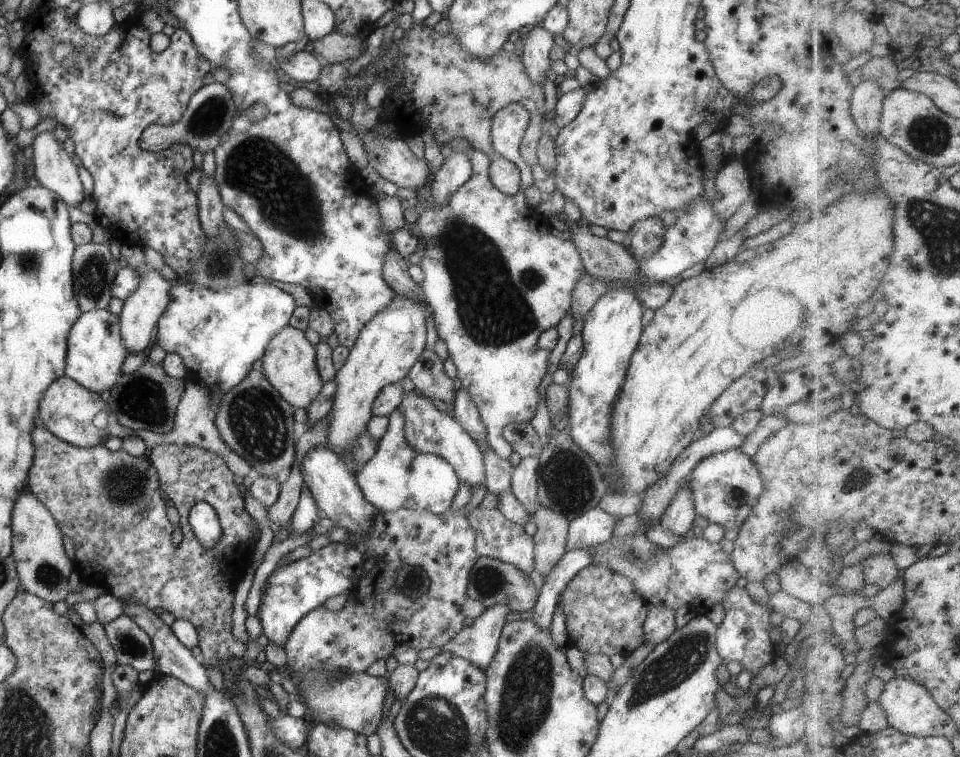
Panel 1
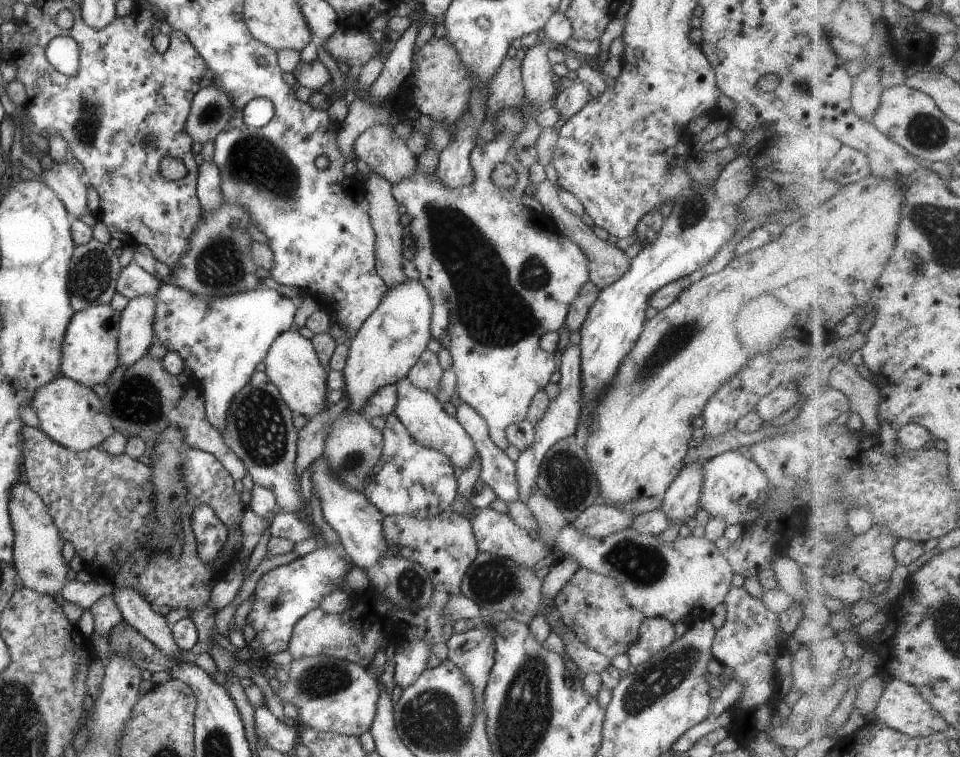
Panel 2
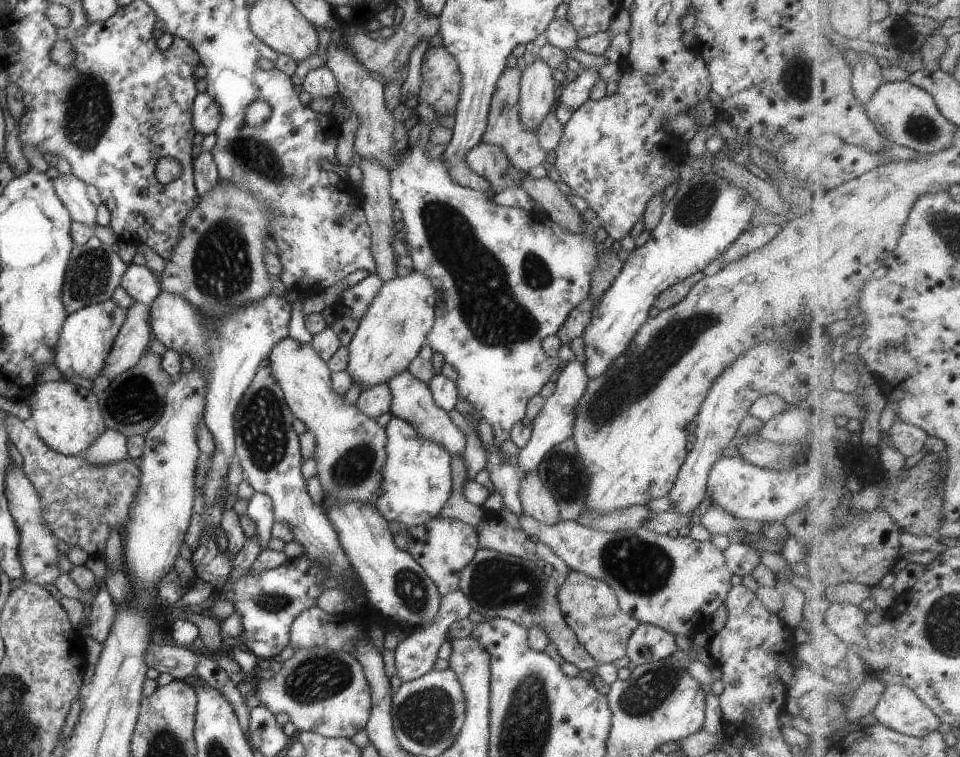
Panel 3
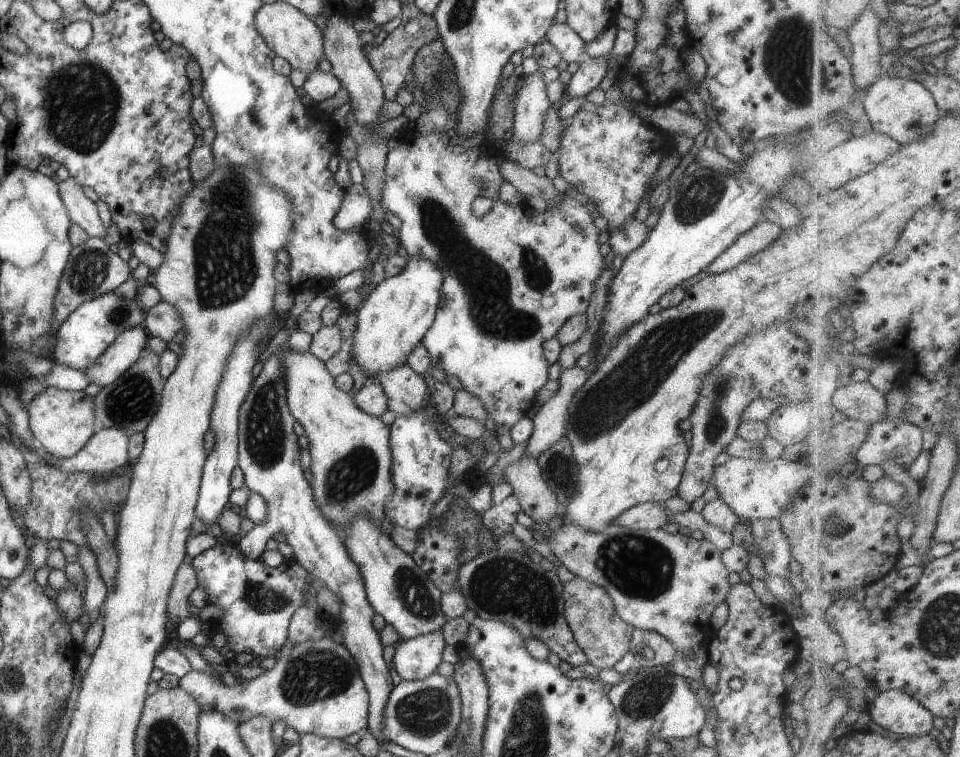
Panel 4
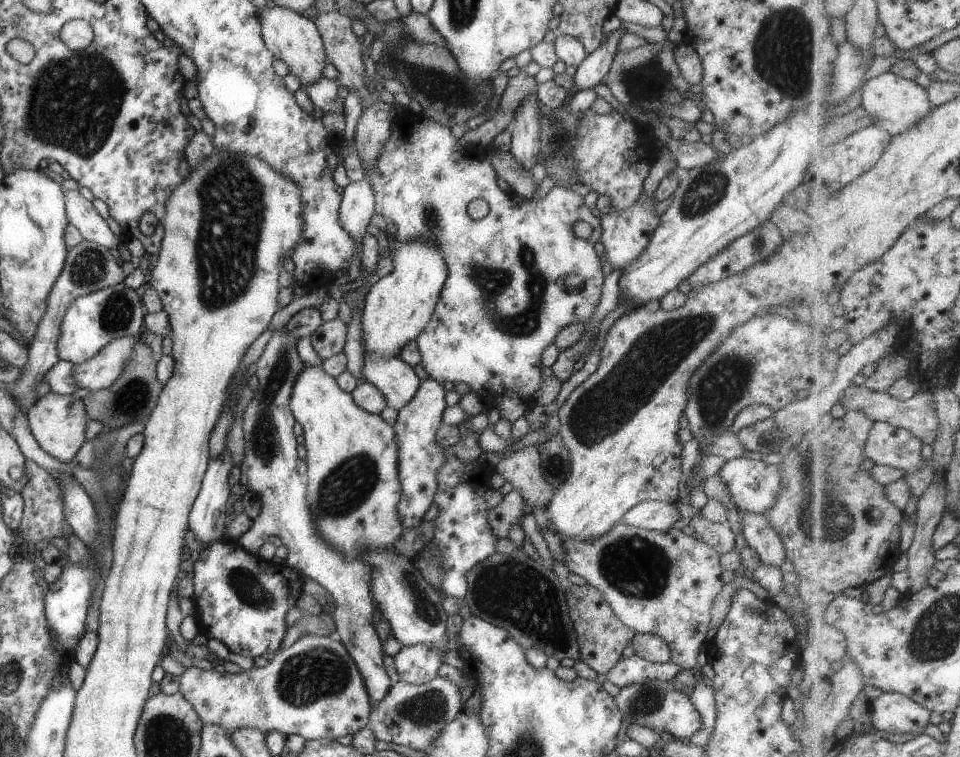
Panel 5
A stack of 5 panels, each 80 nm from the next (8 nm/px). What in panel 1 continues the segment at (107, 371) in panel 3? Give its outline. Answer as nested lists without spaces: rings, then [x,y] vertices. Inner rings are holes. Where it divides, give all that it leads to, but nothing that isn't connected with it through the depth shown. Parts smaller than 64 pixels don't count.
[[[139,245],[135,246],[122,246],[120,250],[121,258],[127,262],[128,266],[135,268],[139,274],[141,274],[141,284],[137,284],[137,288],[129,294],[129,297],[123,301],[123,306],[119,312],[119,334],[121,342],[123,342],[123,348],[125,348],[126,356],[129,354],[137,354],[137,352],[147,353],[149,347],[153,343],[154,327],[159,319],[159,316],[163,314],[163,310],[167,308],[167,292],[173,285],[173,282],[165,280],[161,277],[158,270],[152,270],[145,266],[143,260],[143,252]]]

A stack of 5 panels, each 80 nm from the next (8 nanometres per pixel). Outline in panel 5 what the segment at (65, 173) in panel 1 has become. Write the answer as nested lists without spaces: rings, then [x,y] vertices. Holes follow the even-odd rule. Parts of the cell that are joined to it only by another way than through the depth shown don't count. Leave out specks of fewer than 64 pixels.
[[[75,188],[64,191],[64,208],[68,224],[81,234],[83,241],[95,244],[101,252],[117,249],[124,240],[114,236],[93,208],[92,202],[85,200]]]

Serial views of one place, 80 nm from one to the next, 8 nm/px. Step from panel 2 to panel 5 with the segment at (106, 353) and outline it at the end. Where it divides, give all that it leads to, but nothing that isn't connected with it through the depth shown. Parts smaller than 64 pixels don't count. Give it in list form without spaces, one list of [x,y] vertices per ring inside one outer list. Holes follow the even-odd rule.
[[[123,282],[73,298],[59,324],[57,357],[73,365],[81,364],[113,340],[136,336],[144,322],[144,316],[145,311],[139,294],[125,286]]]

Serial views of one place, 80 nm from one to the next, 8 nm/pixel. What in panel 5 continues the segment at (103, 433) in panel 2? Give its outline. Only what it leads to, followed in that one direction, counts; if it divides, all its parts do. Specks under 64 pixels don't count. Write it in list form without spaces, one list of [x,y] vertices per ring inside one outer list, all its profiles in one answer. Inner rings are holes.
[[[49,392],[37,400],[27,410],[26,418],[31,436],[36,444],[47,452],[47,455],[63,464],[73,460],[73,456],[79,451],[85,440],[85,418],[83,401],[72,395],[59,395]]]

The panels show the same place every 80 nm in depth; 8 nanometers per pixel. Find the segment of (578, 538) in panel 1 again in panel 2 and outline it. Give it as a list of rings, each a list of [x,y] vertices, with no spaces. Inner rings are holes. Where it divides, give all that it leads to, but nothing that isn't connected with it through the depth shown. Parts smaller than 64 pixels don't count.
[[[596,503],[587,506],[573,520],[573,525],[575,530],[579,530],[585,536],[603,538],[603,536],[627,529],[635,516],[637,515],[631,512],[622,512],[617,507]]]

